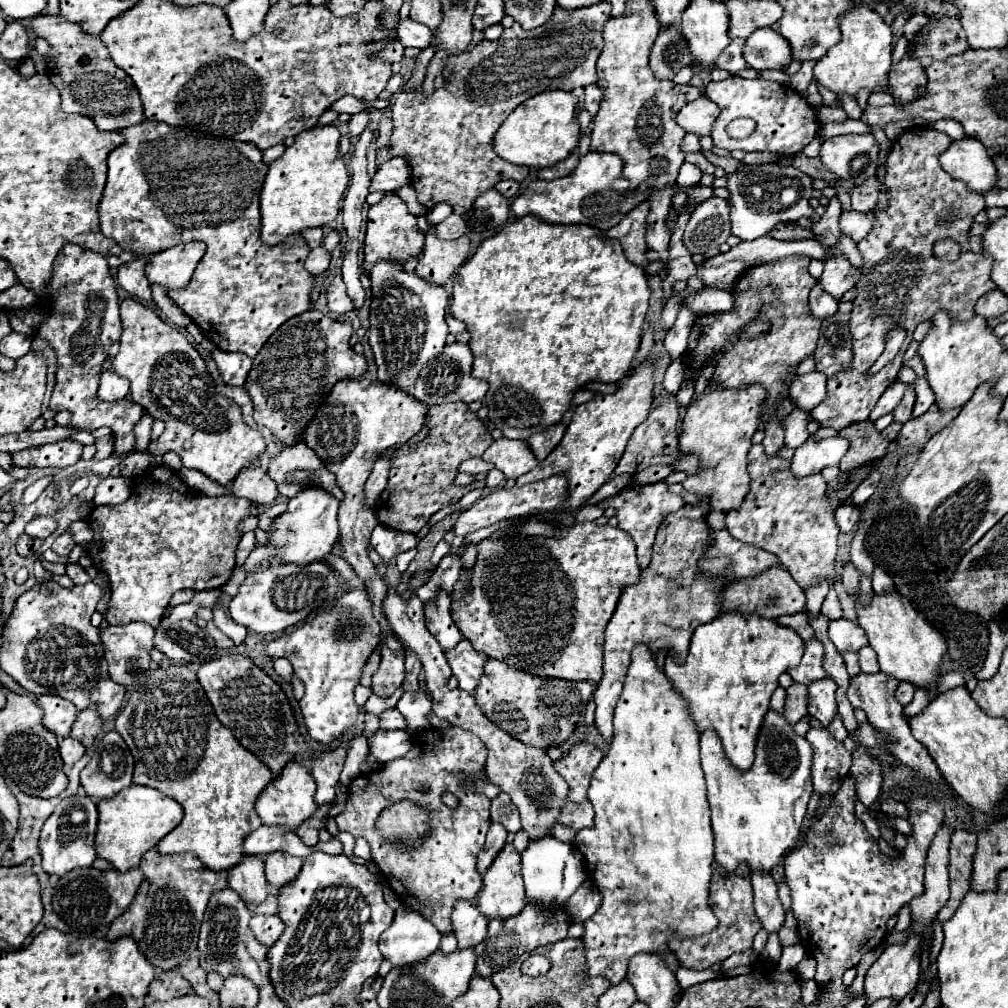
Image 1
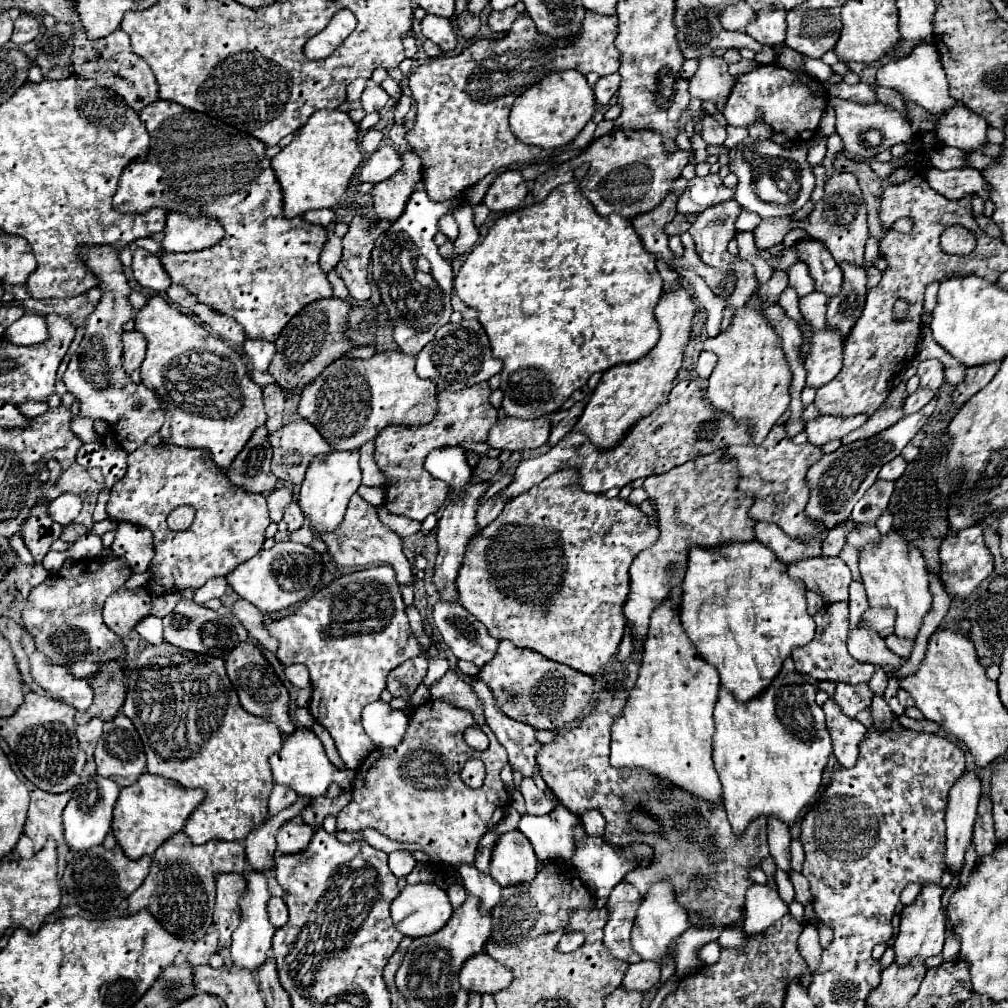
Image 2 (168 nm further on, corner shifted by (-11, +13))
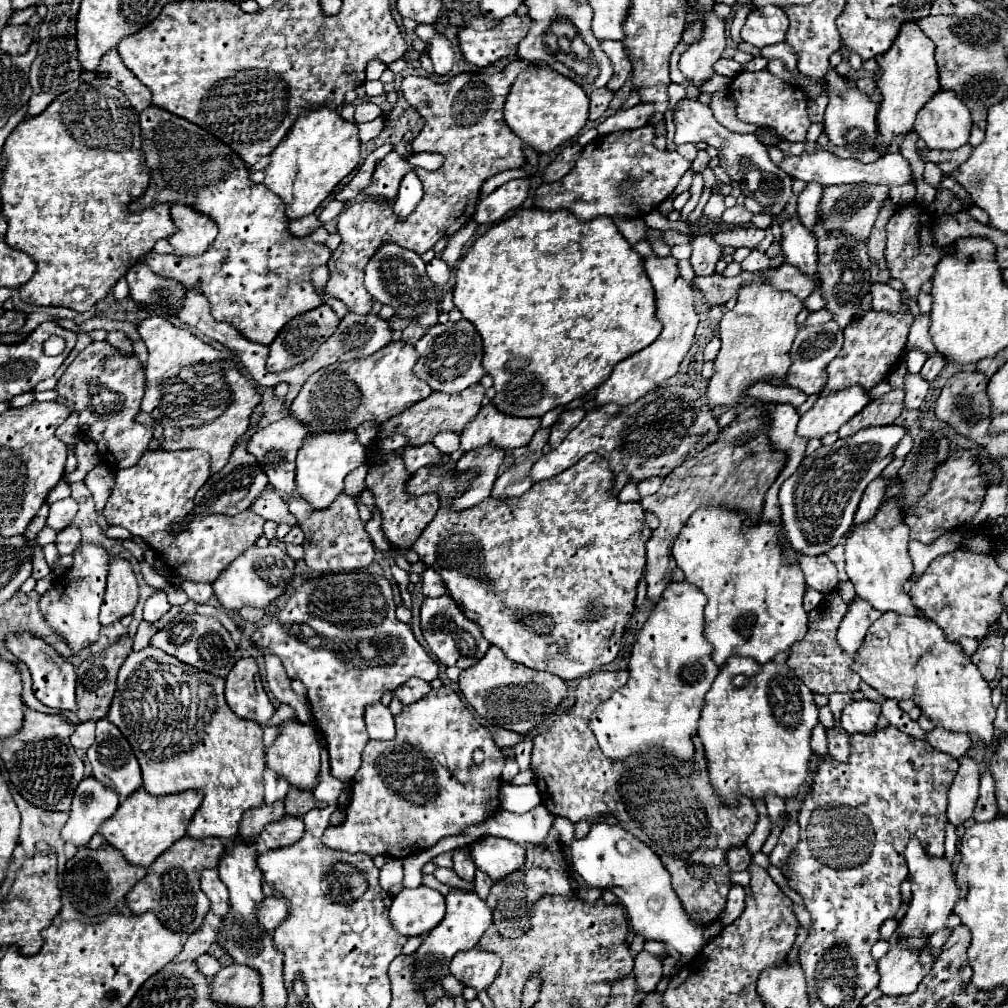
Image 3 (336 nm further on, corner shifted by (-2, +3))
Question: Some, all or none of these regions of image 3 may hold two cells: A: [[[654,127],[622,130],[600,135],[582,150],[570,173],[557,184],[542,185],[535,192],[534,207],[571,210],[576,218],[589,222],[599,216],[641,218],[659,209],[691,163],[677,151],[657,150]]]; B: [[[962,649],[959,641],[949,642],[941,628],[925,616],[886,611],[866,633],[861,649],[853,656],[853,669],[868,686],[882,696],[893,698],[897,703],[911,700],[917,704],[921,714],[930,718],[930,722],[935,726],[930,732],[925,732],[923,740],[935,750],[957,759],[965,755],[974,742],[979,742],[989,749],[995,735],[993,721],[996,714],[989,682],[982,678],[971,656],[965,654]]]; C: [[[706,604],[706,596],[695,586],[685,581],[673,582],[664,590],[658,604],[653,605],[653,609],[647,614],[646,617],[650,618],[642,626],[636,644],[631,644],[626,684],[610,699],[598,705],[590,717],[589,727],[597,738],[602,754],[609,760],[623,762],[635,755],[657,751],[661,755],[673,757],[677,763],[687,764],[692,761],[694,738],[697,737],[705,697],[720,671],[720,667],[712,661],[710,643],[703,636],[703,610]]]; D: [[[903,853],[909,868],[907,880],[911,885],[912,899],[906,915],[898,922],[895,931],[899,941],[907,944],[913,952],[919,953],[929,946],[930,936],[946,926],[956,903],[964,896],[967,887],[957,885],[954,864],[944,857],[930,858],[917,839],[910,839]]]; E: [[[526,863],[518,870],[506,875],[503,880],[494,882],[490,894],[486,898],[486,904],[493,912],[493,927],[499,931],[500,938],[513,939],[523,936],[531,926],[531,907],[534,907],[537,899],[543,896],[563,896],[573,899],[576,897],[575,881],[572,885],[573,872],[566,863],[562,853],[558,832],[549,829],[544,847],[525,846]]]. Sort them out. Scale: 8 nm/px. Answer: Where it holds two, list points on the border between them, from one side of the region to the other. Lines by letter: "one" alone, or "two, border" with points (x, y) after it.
A: one
B: two, border (935, 727), (941, 726), (948, 731), (968, 734), (974, 741)
C: one
D: one
E: one

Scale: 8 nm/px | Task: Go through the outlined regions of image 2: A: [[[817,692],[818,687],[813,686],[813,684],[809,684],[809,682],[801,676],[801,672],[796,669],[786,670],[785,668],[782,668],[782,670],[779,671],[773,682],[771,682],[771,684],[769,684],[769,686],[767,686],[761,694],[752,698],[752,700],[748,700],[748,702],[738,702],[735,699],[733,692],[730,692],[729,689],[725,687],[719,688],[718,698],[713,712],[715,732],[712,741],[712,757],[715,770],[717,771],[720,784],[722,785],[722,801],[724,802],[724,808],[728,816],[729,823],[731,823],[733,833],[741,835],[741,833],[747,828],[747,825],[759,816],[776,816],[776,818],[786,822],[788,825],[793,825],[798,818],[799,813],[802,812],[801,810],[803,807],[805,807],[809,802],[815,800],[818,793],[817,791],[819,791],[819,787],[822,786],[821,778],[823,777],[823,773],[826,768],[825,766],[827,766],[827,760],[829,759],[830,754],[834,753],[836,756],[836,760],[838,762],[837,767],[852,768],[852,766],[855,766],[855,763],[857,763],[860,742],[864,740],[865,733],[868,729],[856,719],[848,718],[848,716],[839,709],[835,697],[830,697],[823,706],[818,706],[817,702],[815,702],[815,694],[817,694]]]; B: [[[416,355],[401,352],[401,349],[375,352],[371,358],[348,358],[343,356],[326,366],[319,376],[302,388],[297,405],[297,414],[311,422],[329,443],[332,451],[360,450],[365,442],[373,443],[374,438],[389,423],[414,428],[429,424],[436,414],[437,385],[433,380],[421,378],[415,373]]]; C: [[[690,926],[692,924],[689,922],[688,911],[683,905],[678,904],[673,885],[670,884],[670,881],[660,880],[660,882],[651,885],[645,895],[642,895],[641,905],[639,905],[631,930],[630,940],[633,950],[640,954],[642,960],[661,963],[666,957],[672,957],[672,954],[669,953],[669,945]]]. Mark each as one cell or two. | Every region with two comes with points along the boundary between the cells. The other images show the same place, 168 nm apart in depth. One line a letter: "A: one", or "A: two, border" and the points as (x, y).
A: two, border (822, 706), (825, 726), (831, 740), (833, 752)
B: one
C: one

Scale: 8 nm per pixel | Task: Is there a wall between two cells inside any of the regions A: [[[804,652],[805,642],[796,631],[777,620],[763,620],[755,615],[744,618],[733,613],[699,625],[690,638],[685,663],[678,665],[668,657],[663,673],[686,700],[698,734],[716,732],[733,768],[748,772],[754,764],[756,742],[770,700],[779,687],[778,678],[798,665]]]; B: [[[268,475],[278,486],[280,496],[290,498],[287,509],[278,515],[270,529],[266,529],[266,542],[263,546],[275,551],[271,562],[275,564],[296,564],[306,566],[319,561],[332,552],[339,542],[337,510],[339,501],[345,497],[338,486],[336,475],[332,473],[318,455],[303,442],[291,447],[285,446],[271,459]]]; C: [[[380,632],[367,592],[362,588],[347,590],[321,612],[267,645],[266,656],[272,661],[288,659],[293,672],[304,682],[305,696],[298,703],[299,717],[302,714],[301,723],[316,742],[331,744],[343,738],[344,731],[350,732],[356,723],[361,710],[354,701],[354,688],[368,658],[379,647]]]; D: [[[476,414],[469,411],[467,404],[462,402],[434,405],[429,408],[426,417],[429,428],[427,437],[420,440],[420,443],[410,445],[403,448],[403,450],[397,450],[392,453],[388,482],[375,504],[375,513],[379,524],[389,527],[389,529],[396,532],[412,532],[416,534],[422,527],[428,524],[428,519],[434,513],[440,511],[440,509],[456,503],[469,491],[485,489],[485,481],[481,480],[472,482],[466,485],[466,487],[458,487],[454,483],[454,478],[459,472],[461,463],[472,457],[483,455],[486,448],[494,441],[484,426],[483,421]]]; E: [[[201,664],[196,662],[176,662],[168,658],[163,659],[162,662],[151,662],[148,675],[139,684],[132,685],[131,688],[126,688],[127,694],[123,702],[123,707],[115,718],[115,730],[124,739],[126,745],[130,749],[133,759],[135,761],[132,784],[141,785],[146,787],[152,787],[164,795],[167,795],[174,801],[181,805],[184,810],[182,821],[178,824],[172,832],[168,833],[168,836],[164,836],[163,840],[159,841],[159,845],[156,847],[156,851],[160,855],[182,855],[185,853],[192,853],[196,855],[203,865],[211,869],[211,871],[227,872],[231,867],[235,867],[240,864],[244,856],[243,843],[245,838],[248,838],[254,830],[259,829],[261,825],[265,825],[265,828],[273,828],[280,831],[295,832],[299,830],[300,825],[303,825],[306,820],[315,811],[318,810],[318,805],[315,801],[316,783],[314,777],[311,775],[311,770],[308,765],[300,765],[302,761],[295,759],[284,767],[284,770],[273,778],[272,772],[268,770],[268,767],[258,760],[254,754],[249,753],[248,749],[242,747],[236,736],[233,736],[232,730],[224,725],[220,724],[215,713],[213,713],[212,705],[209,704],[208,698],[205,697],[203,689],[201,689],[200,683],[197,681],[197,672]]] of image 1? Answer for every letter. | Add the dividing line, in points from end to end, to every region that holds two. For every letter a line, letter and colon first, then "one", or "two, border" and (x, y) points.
A: one
B: two, border (290, 498), (305, 488), (318, 487), (333, 496), (338, 502)
C: one
D: one
E: two, border (273, 778), (257, 797), (254, 804), (256, 815), (263, 824)

